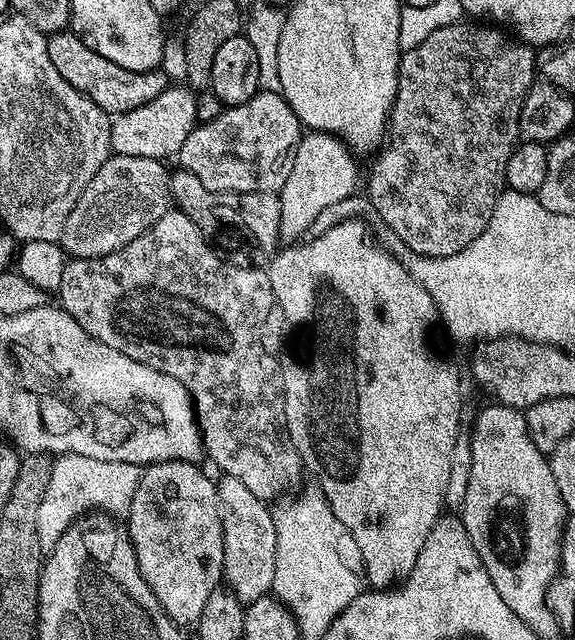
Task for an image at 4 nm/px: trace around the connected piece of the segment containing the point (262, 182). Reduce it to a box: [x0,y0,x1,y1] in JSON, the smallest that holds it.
[176,90,304,194]

